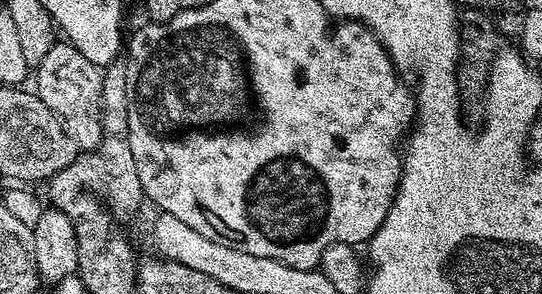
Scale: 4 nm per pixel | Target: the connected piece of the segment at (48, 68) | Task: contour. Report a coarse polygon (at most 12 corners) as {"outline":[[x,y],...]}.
{"outline":[[56,40],[34,93],[83,151],[99,146],[101,67]]}

